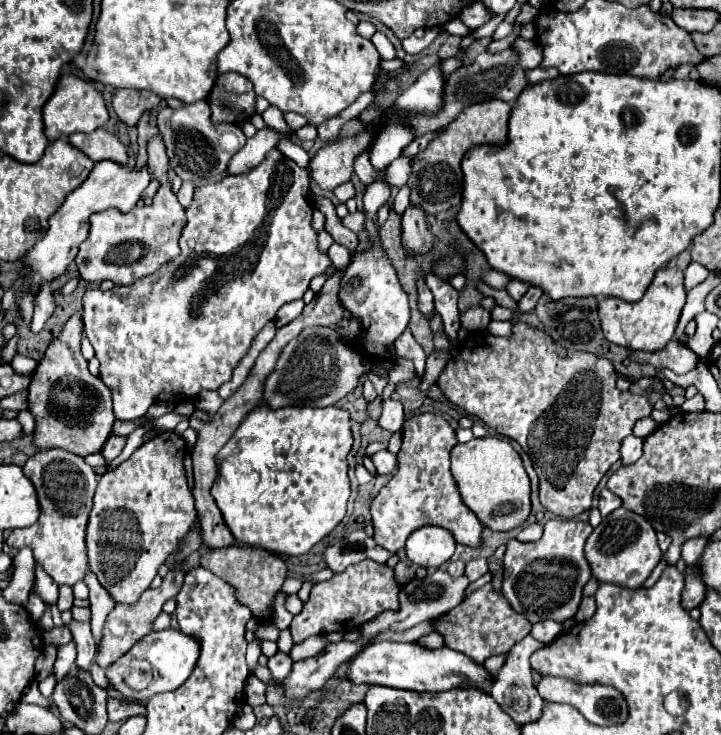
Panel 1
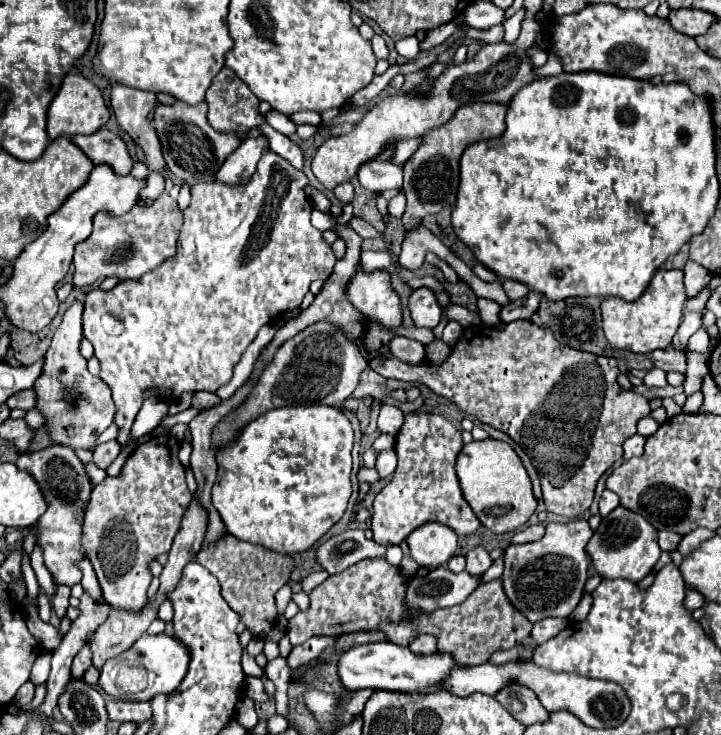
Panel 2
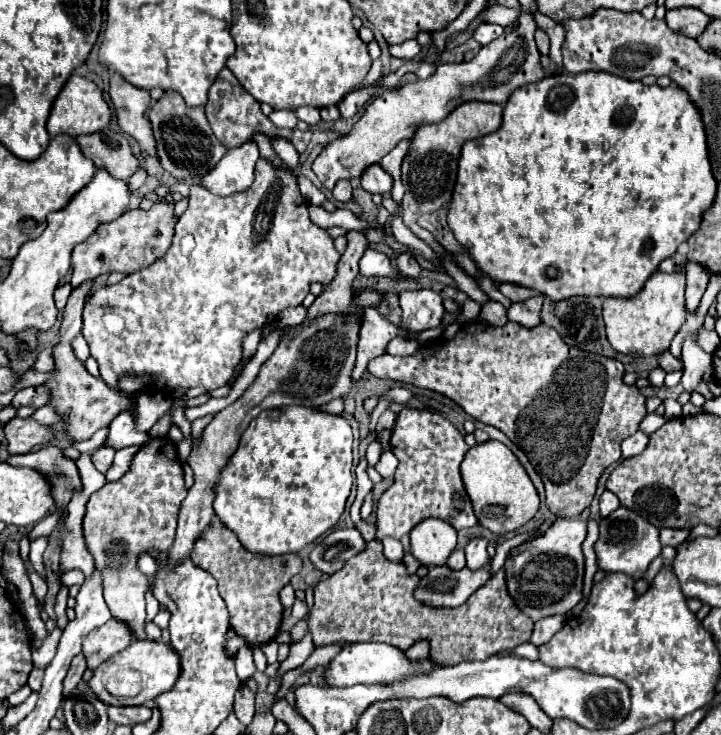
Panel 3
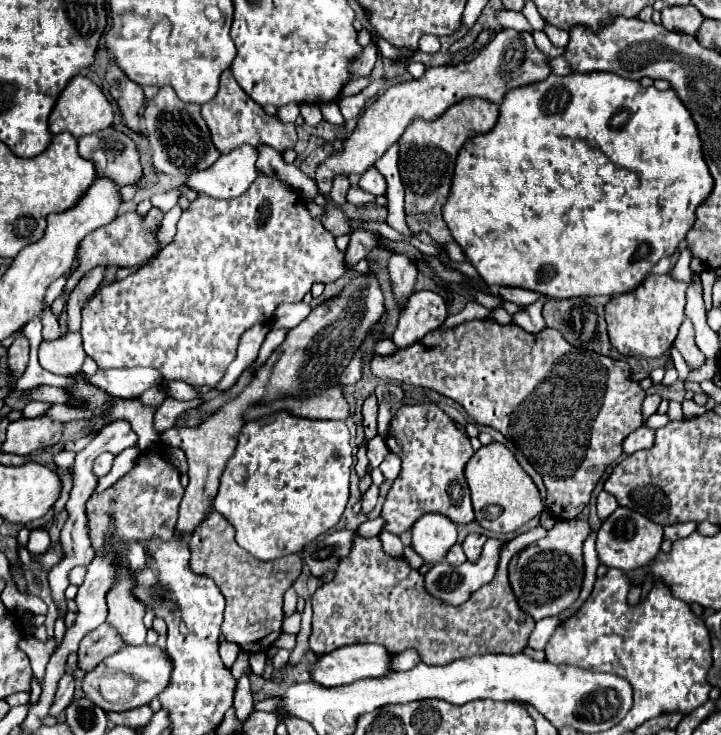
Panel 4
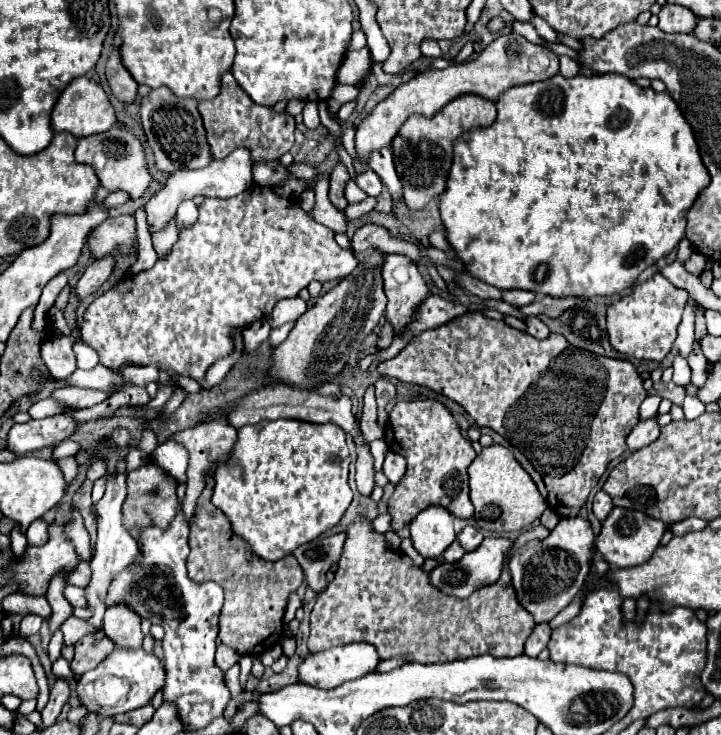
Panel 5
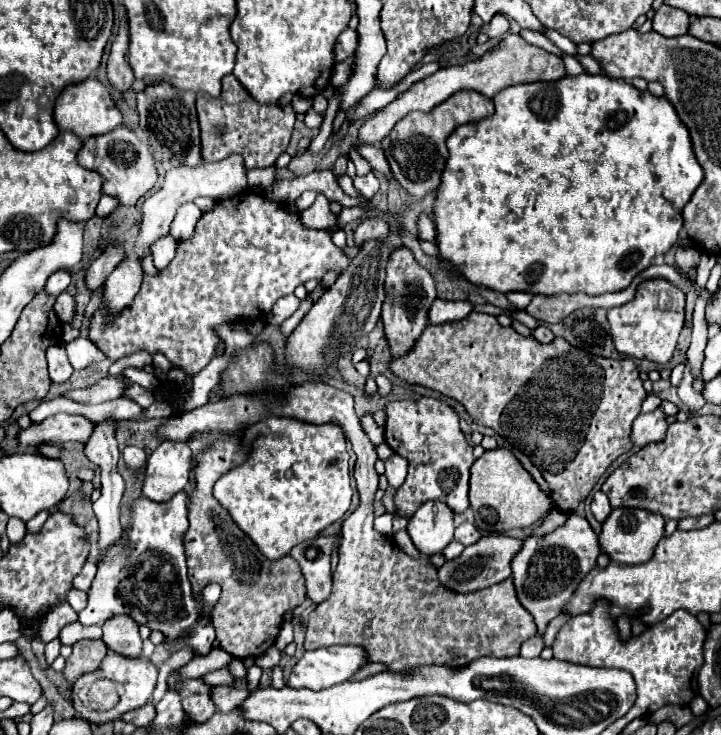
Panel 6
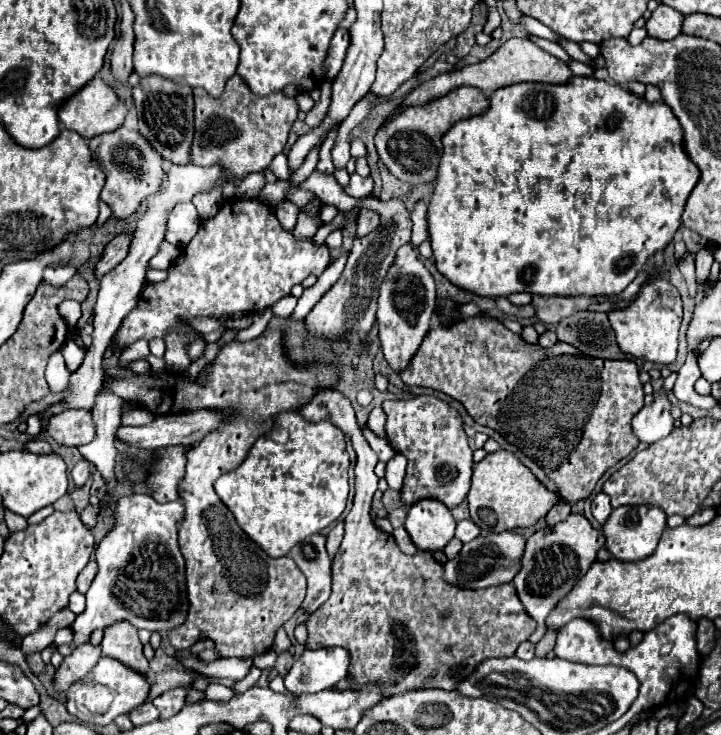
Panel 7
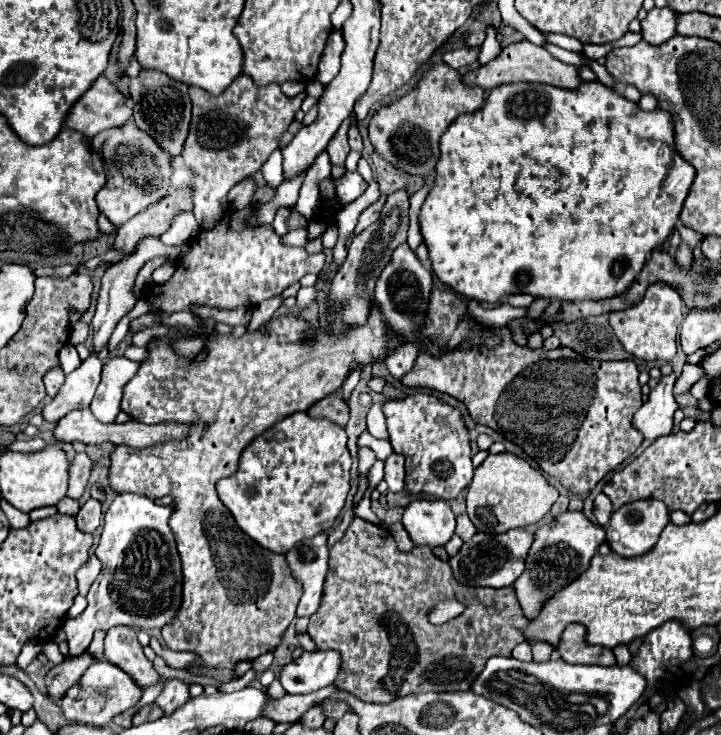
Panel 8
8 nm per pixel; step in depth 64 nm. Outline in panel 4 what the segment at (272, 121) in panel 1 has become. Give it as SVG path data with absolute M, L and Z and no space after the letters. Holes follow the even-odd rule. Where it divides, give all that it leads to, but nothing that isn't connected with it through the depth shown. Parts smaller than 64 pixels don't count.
M288 104L288 106L282 106L282 108L278 110L278 116L280 116L280 120L284 120L284 122L296 122L298 114L300 114L300 104Z

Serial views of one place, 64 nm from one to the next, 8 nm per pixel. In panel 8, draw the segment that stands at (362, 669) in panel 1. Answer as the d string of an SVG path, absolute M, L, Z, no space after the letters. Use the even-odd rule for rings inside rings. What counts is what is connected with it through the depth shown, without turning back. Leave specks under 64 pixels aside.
M304 652L300 658L280 668L280 684L288 694L306 694L326 688L340 672L338 652Z

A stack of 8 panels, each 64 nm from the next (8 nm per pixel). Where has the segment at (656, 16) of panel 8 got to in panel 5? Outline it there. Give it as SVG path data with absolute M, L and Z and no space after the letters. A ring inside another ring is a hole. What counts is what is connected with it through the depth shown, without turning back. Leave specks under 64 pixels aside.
M664 4L658 14L658 28L668 34L690 34L696 26L694 12L688 12L688 8L680 8L674 4Z

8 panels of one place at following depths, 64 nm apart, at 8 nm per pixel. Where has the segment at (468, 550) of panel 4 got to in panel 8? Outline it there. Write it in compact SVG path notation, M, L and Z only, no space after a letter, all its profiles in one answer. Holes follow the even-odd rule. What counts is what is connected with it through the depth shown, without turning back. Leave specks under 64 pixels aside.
M460 514L460 516L456 518L456 534L458 534L464 542L468 542L468 540L476 534L476 528L474 528L474 524L470 522L470 518L468 518L466 514Z

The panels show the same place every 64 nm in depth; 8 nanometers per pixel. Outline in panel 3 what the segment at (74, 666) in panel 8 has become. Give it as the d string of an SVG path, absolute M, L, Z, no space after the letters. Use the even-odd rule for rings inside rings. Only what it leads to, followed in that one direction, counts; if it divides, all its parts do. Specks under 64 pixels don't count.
M108 620L100 628L92 630L82 642L82 654L88 670L98 668L106 658L122 652L130 642L132 636L128 636L128 628L124 628L118 620Z

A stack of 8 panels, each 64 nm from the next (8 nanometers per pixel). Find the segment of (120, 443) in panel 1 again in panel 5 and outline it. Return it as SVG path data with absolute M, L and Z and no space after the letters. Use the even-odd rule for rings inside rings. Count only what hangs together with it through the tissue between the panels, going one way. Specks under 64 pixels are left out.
M98 458L92 466L90 466L90 470L88 470L88 474L86 474L86 478L88 480L98 480L98 478L102 478L106 474L106 462L102 460L102 458Z

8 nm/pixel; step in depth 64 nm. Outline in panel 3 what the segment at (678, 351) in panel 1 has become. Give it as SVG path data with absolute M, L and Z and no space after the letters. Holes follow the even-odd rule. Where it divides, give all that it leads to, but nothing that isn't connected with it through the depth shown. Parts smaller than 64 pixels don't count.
M662 352L662 354L658 356L658 360L660 360L660 368L662 368L662 370L666 370L666 372L682 370L682 362L680 362L680 360L676 360L670 352Z

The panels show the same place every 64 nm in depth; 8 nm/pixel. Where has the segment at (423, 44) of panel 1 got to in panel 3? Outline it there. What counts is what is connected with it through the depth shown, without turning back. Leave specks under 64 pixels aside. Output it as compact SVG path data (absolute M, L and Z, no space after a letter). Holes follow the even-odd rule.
M407 40L404 44L390 45L390 56L411 60L420 54L420 46L416 40Z

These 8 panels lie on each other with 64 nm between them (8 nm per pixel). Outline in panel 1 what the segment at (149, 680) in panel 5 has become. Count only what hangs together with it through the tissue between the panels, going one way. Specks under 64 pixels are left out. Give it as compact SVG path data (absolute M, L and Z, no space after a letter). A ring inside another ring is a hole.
M168 628L162 632L150 632L148 636L140 638L122 658L118 658L106 670L106 676L108 676L110 688L120 692L124 698L146 702L154 694L172 692L178 686L182 686L184 680L188 680L188 676L192 674L196 656L198 656L196 640L192 640L192 636L180 634L180 630Z

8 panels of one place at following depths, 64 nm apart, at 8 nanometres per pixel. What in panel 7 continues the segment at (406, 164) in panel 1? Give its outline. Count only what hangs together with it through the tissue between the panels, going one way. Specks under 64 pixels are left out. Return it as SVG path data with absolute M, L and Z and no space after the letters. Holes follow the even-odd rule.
M350 174L350 182L348 182L348 186L344 188L344 192L346 192L348 196L352 196L352 198L364 198L364 196L368 196L372 190L374 190L372 178L370 178L370 176L368 176L368 178L362 178L362 176L358 176L358 174Z

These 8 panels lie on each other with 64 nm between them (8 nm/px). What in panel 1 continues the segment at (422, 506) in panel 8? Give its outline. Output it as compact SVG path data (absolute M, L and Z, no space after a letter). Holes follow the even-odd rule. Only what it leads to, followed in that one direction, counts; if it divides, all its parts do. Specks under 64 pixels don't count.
M422 526L406 540L406 554L410 562L424 568L440 568L454 554L456 540L452 532L440 526Z

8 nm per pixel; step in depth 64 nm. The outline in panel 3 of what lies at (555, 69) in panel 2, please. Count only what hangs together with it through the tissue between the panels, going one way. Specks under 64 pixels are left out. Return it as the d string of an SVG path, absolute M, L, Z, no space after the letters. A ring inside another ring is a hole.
M536 12L534 20L536 20L538 28L542 28L542 30L548 34L548 38L550 38L550 58L552 58L556 64L562 64L560 46L562 46L562 42L564 42L564 36L566 36L566 30L564 30L564 26L556 24L554 20L550 20L548 16L544 16L544 14L540 14L540 12Z

